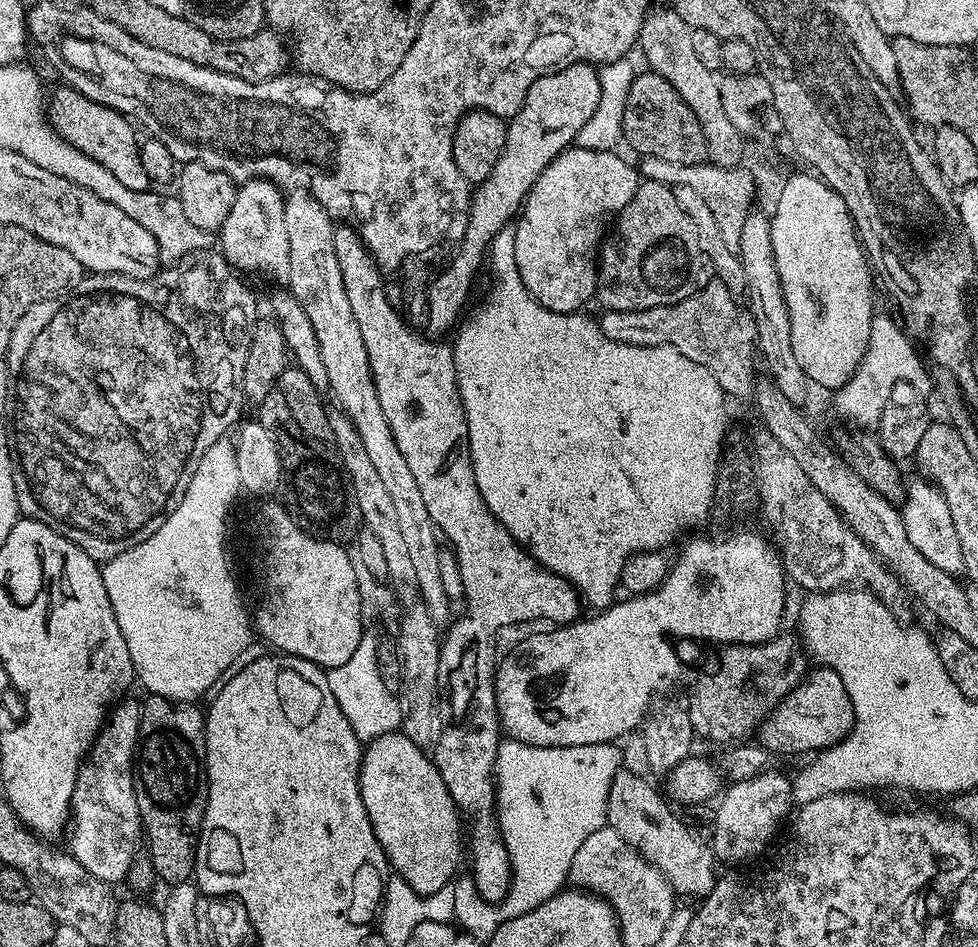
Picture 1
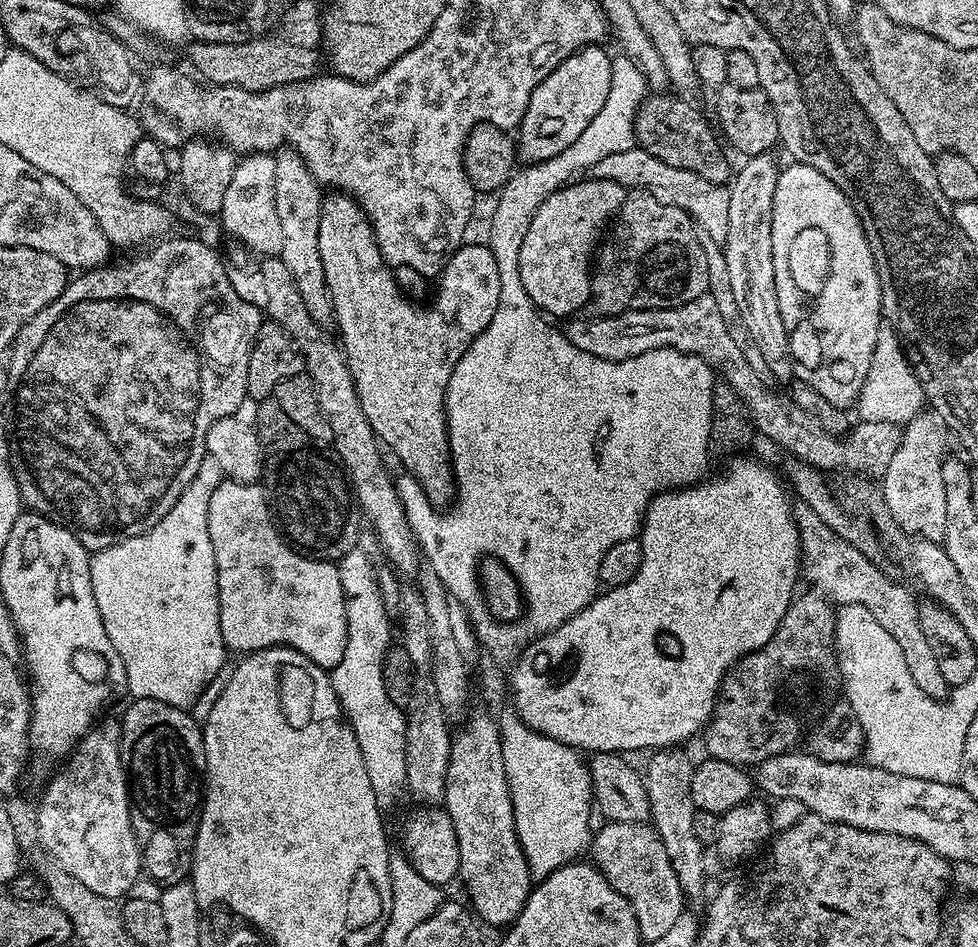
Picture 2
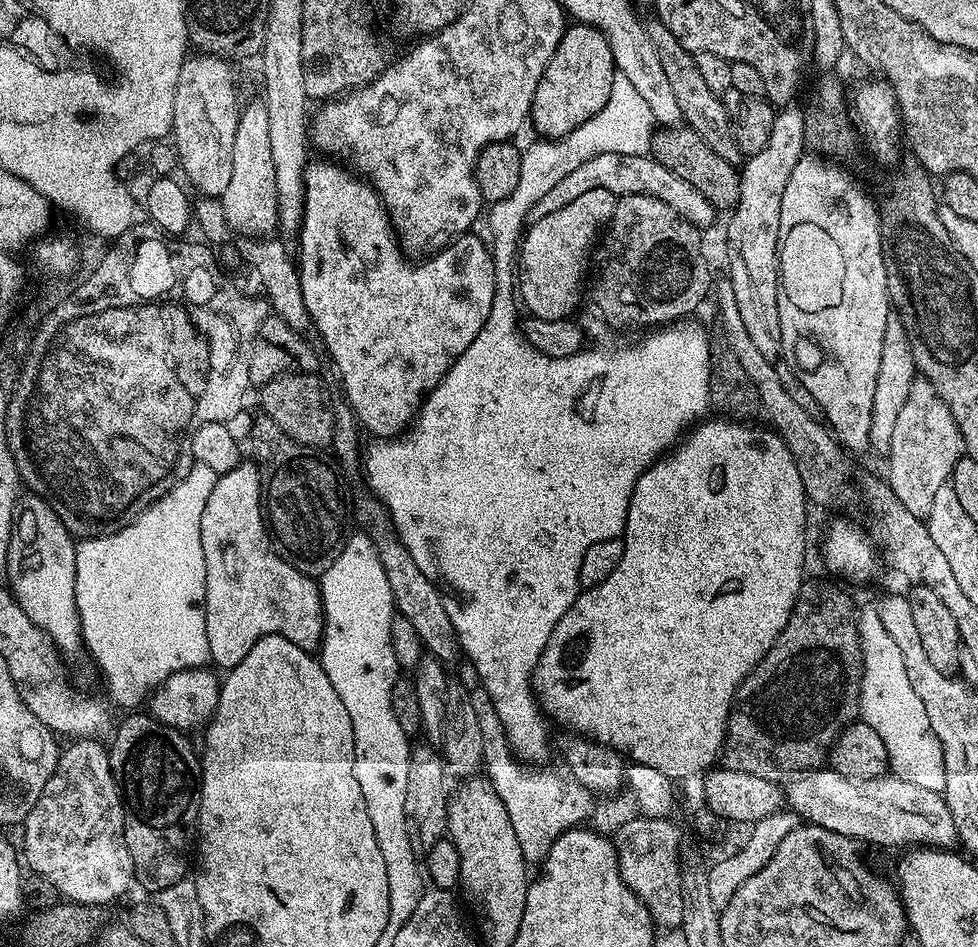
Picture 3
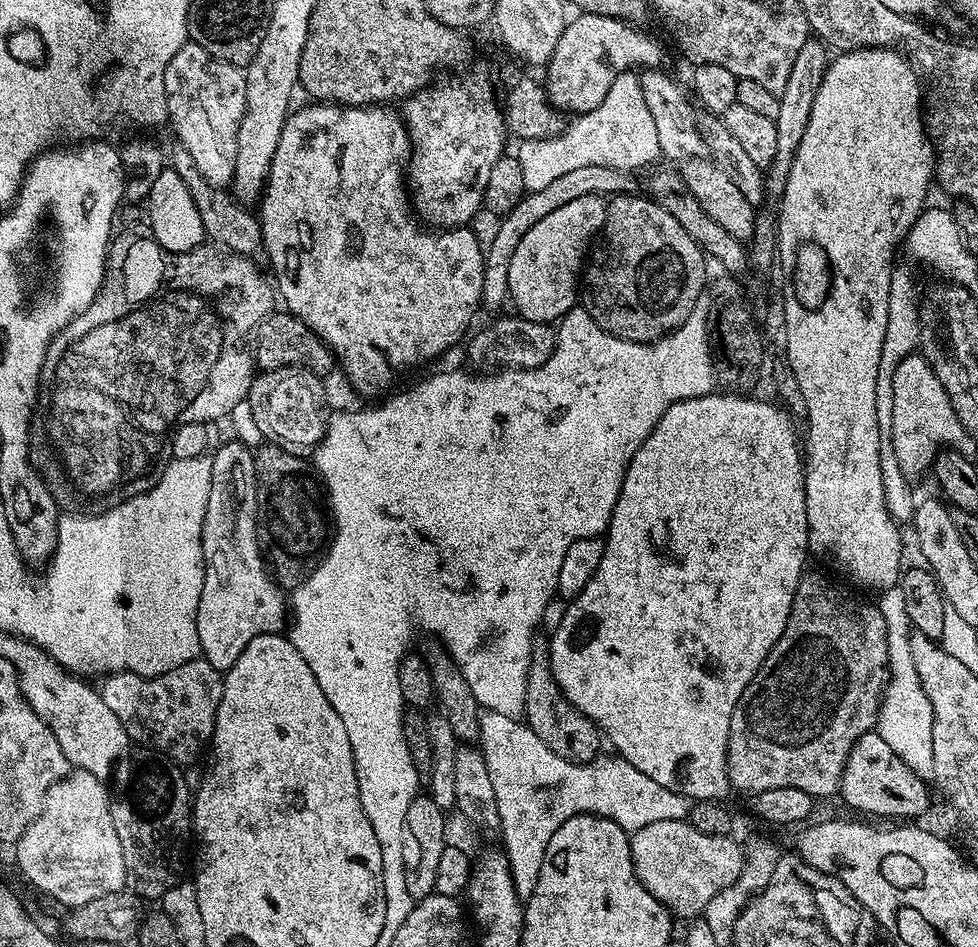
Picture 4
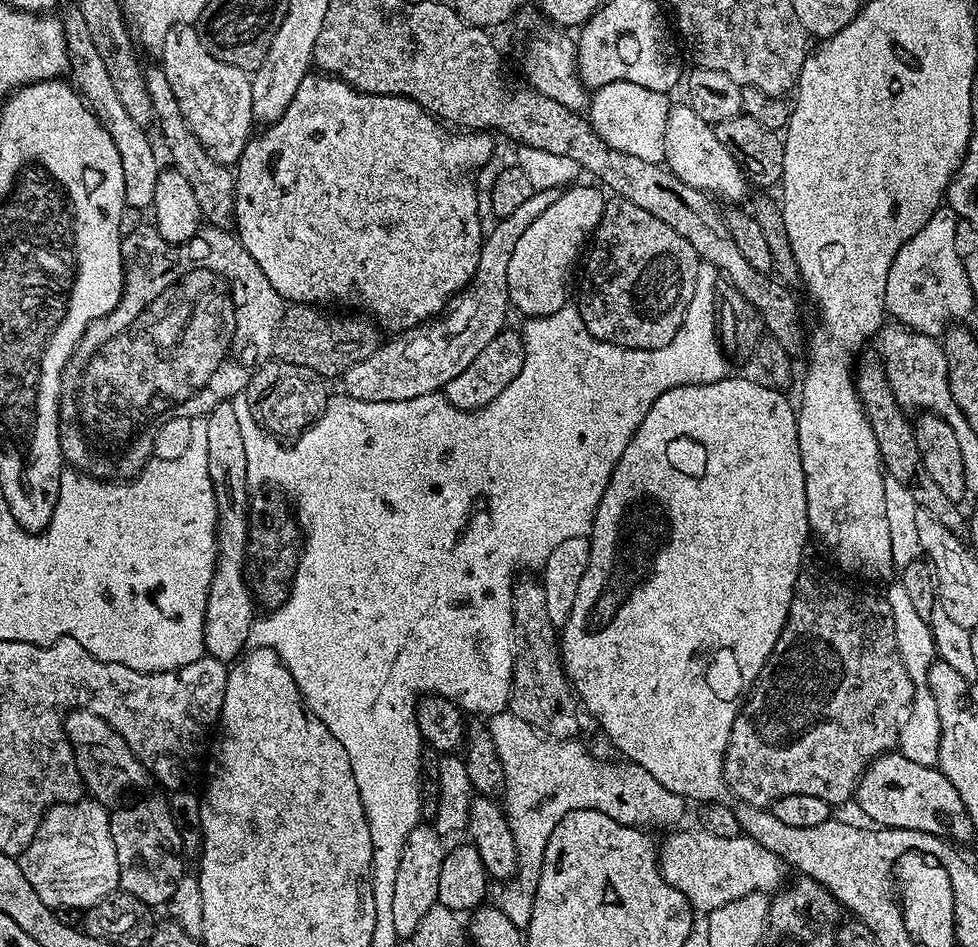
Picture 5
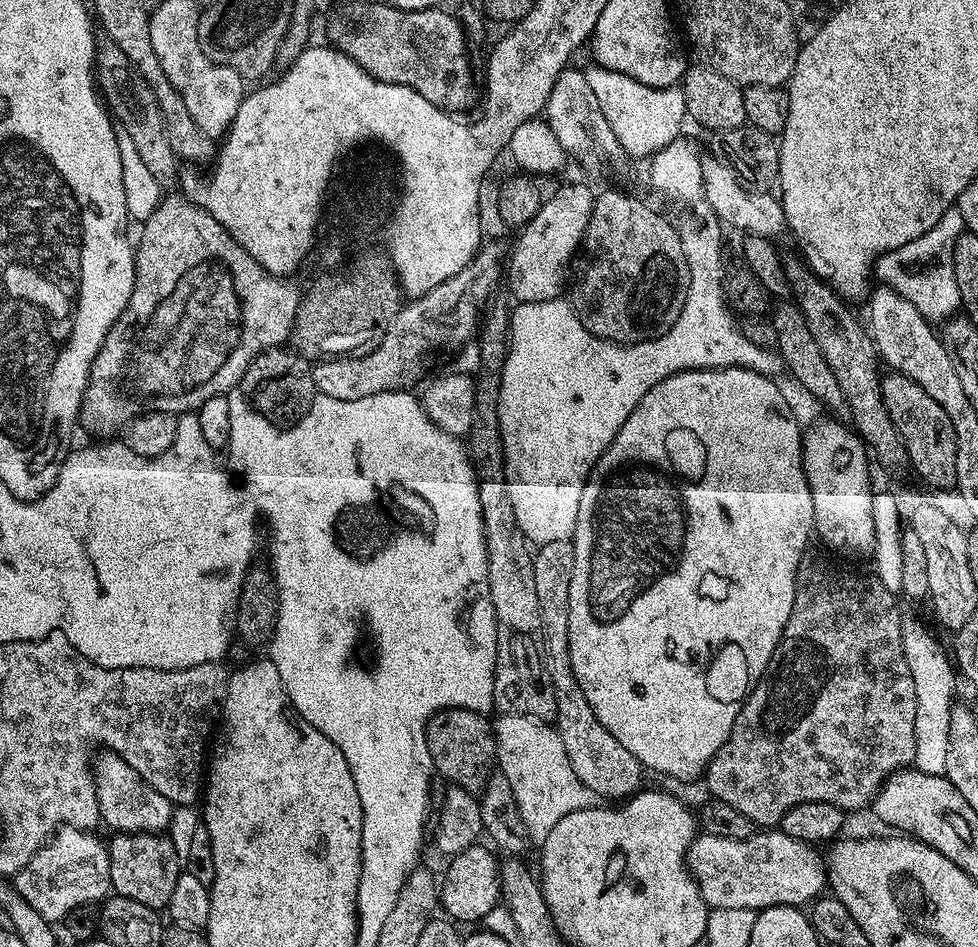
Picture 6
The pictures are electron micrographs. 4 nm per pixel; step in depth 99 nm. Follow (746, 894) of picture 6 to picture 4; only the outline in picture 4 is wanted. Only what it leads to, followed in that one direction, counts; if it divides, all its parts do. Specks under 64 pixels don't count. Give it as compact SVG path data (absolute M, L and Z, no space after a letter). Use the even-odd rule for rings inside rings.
M671 820L670 822L650 822L650 826L642 826L642 830L631 833L632 861L636 877L662 902L667 906L673 917L684 919L684 922L693 918L703 917L710 898L717 896L730 882L734 882L742 874L744 869L744 857L746 855L743 847L735 844L732 836L707 836L687 820Z

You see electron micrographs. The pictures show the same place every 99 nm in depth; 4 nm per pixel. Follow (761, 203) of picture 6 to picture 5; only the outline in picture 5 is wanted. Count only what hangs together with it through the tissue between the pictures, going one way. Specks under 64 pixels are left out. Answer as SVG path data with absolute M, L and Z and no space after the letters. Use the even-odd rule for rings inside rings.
M686 102L673 103L668 109L664 164L675 176L682 178L686 186L694 186L694 190L702 190L721 201L740 202L744 195L749 195L750 184L744 169L730 154L730 150L718 142L715 127L698 118L698 114L694 114Z

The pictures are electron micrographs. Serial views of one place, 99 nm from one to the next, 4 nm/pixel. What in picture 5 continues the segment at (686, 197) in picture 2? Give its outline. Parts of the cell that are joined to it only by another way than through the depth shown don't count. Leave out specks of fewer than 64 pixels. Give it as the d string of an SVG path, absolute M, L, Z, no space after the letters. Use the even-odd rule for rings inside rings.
M559 187L533 191L532 196L526 198L526 202L522 202L522 206L518 206L518 210L514 210L514 214L499 217L495 221L496 225L489 232L487 229L486 235L483 237L478 254L478 266L476 273L472 276L472 281L449 300L446 311L427 324L419 324L395 333L391 337L392 341L389 344L388 341L381 343L376 352L370 354L370 358L366 358L362 362L354 362L354 366L346 369L342 377L343 395L348 396L351 400L361 400L362 402L406 402L410 398L422 398L422 394L441 391L448 385L450 378L458 378L458 374L462 374L462 370L466 370L466 366L470 366L470 362L474 362L474 358L478 358L479 352L488 343L494 342L494 338L498 338L500 332L505 331L507 324L504 323L508 320L508 312L510 313L506 270L510 270L510 257L514 255L514 246L518 242L518 238L522 238L523 232L548 207L554 206L554 202L558 202L560 193Z

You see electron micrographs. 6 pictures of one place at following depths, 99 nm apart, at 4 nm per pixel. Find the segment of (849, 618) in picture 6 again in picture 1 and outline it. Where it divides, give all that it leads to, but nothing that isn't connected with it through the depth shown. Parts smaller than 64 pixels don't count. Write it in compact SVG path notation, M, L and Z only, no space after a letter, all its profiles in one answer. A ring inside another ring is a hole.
M777 634L764 644L730 644L723 649L720 665L713 676L700 676L692 684L692 697L686 701L688 717L692 731L704 740L713 740L716 744L731 745L733 742L744 742L748 736L757 731L760 723L774 711L799 686L810 668L810 660L795 635Z

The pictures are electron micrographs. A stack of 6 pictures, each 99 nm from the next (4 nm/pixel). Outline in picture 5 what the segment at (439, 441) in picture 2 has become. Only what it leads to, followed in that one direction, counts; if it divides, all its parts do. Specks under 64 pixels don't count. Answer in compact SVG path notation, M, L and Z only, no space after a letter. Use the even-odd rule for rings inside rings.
M310 74L306 78L302 78L302 82L298 86L298 94L294 94L294 98L290 102L290 106L286 106L282 118L278 118L273 124L267 125L263 131L264 133L261 136L256 134L249 139L248 144L244 147L243 154L240 155L240 159L234 168L236 178L236 219L234 221L234 232L241 246L251 254L254 262L258 262L262 274L266 274L266 279L270 281L270 286L274 286L274 290L278 290L278 294L285 302L311 304L313 306L332 306L328 304L348 304L353 296L366 311L372 312L368 314L381 329L387 330L389 328L389 333L395 334L404 331L405 328L413 328L419 324L427 324L435 320L437 316L447 309L449 300L472 281L472 276L476 273L476 267L478 266L478 254L480 253L480 245L482 243L482 228L480 232L480 200L476 197L476 184L468 177L468 172L482 167L491 158L492 151L496 148L495 142L488 137L491 135L487 131L449 130L432 113L426 111L422 106L418 106L406 96L372 96L368 92L357 92L355 88L350 87L344 80L338 80L335 76L327 74Z

